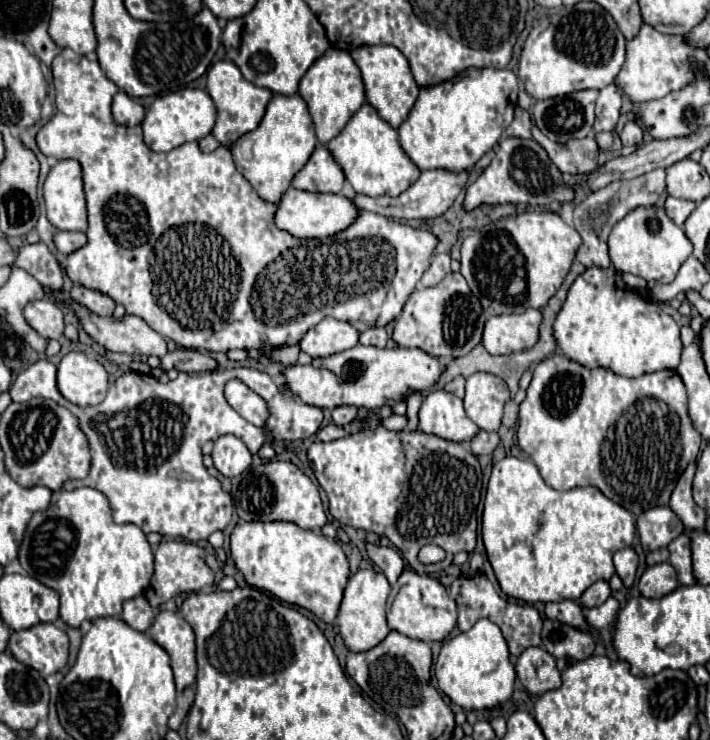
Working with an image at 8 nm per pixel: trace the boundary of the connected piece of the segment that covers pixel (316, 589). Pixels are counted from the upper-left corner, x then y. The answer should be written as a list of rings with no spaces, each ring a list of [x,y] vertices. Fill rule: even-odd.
[[[287,521],[239,523],[231,533],[231,555],[247,585],[265,589],[291,605],[299,605],[325,623],[333,623],[337,617],[349,579],[349,563],[337,541]]]

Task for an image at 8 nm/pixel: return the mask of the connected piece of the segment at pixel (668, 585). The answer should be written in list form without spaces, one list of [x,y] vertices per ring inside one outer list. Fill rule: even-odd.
[[[669,563],[647,567],[639,579],[639,591],[643,597],[649,599],[661,599],[663,595],[671,593],[677,585],[679,585],[677,573]]]

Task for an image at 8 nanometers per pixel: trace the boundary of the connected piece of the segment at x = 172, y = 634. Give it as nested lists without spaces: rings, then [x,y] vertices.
[[[163,611],[149,629],[151,639],[157,641],[171,657],[171,669],[177,691],[191,687],[197,675],[195,663],[195,635],[191,625],[177,613]]]

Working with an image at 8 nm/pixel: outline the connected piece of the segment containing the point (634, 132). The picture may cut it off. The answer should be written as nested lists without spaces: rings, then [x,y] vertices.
[[[629,121],[621,131],[621,141],[623,141],[623,145],[641,145],[643,129],[635,121]]]

